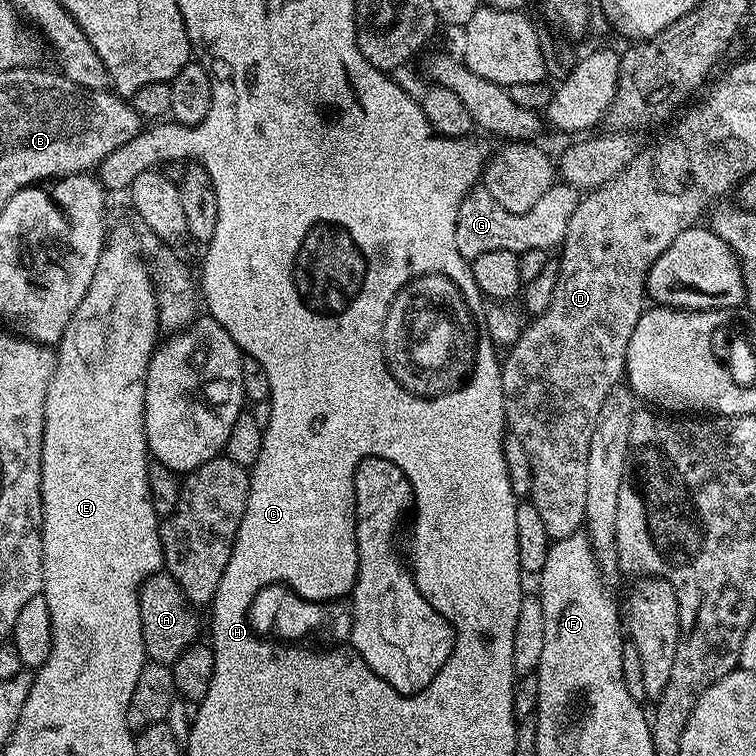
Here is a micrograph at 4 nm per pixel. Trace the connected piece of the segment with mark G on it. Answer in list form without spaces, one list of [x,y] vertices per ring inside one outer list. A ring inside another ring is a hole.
[[[554,182],[530,210],[514,214],[498,206],[498,202],[494,202],[494,198],[484,187],[477,186],[468,193],[458,210],[458,250],[464,260],[471,262],[478,258],[478,254],[486,254],[486,250],[510,250],[519,254],[526,250],[548,252],[559,249],[564,243],[566,226],[570,226],[570,218],[574,215],[580,197],[581,193],[571,185]]]

